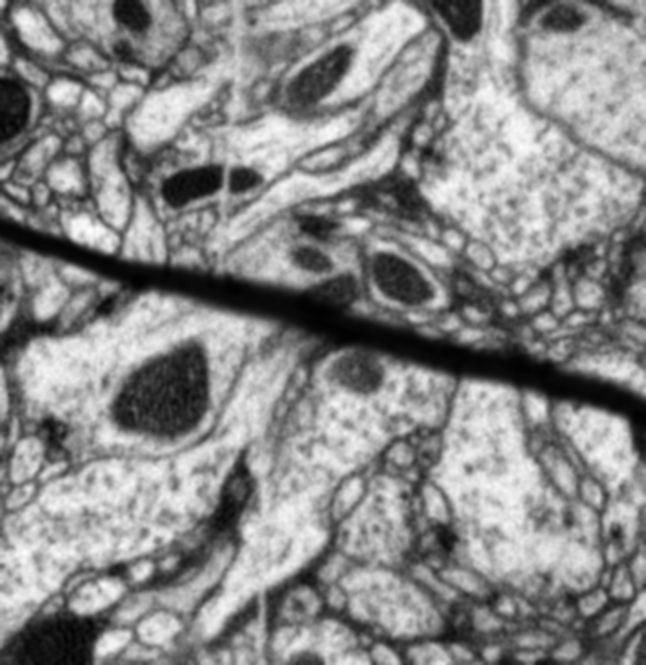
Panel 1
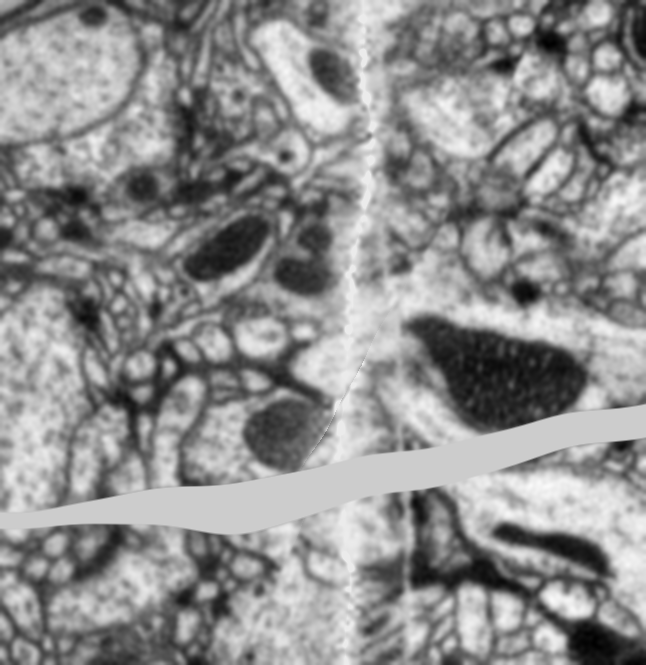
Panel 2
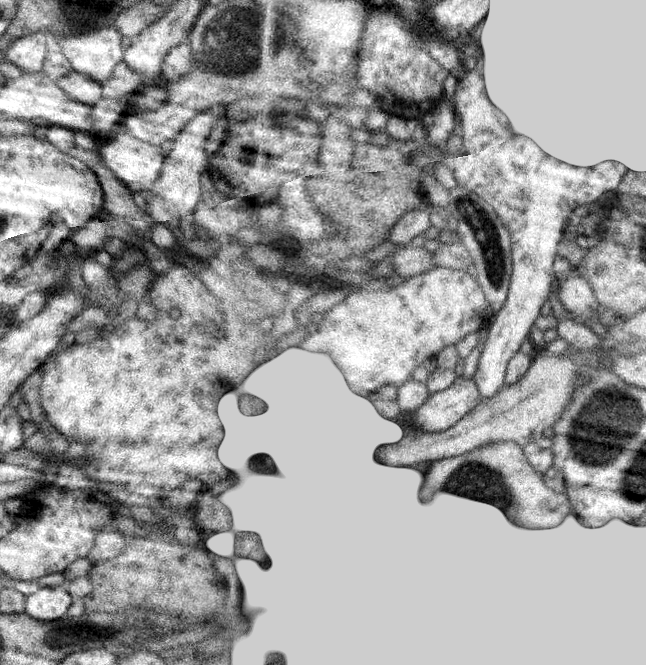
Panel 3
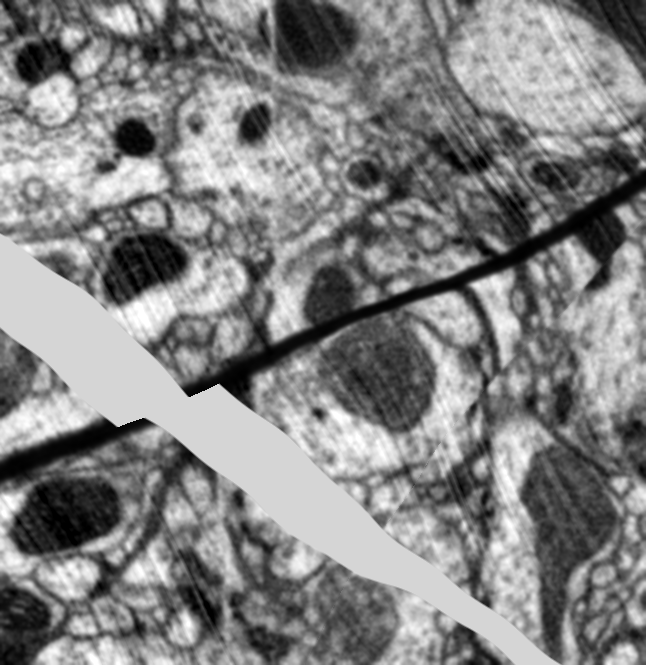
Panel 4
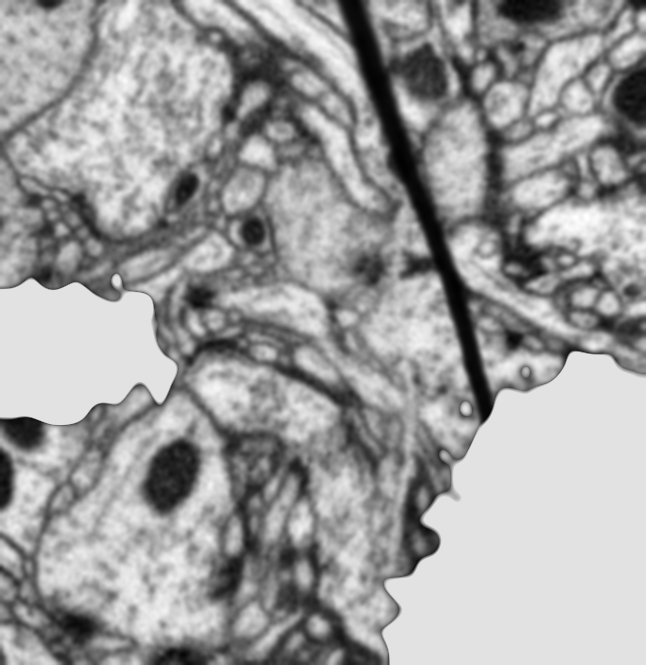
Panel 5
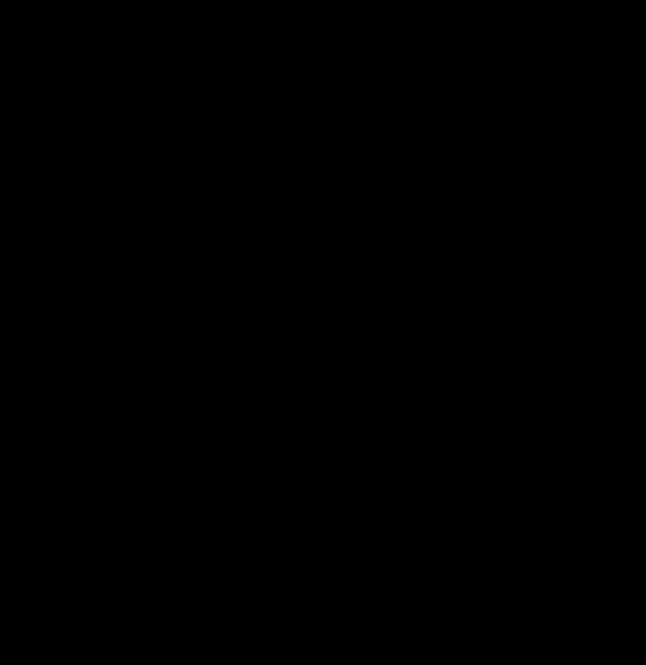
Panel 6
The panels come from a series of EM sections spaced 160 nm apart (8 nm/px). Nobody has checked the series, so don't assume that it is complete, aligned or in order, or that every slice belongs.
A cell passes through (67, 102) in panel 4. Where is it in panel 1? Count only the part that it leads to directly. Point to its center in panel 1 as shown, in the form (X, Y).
(66, 177)

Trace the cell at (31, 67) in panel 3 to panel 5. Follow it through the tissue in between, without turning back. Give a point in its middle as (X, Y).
(631, 53)

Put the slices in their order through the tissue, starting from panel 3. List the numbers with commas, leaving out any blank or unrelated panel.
3, 5, 1, 2, 4

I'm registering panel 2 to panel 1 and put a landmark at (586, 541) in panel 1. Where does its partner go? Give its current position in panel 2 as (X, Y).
(61, 589)

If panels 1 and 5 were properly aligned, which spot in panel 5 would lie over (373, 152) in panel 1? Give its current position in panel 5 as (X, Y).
(283, 78)

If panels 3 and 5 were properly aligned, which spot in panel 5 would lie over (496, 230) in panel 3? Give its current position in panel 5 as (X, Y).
(158, 216)

